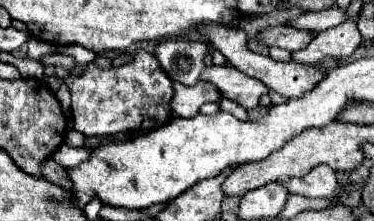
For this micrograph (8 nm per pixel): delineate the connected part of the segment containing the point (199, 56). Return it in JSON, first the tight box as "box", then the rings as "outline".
{"box":[155,38,209,86],"outline":[[[185,38],[163,40],[155,50],[155,56],[161,62],[163,70],[175,82],[181,82],[185,86],[193,86],[199,82],[207,54],[209,46],[205,42],[195,42]]]}

